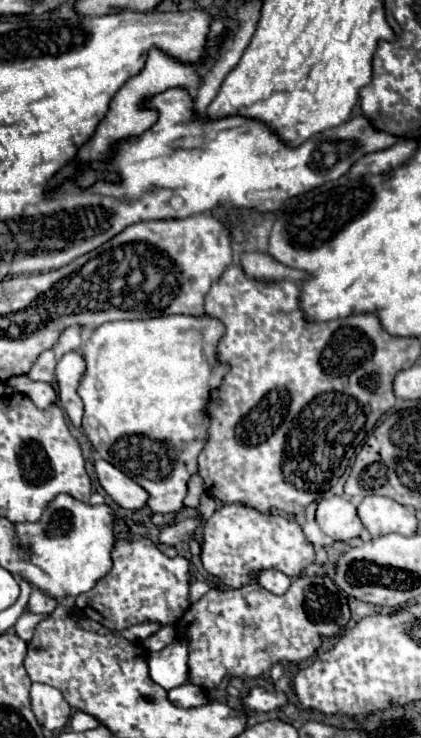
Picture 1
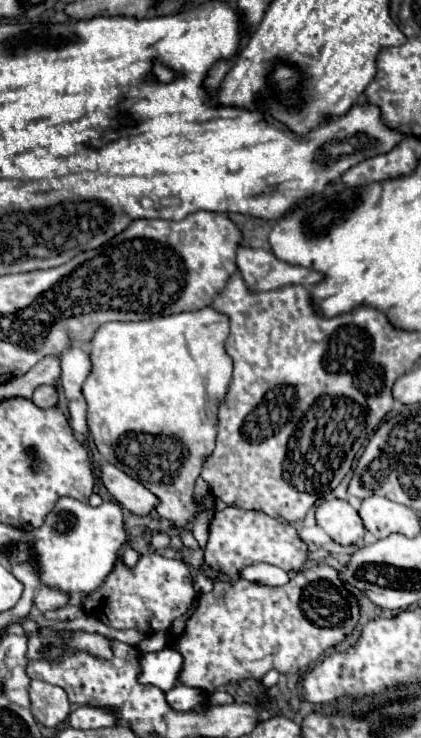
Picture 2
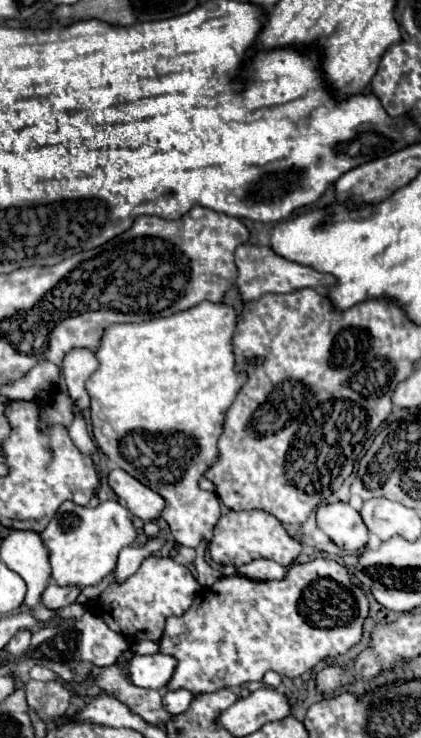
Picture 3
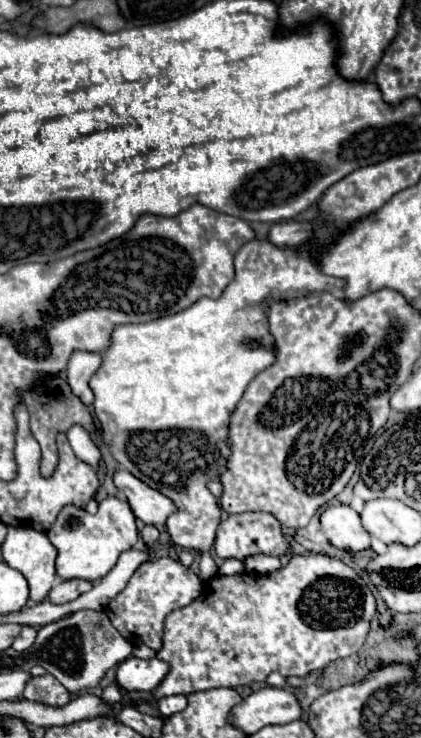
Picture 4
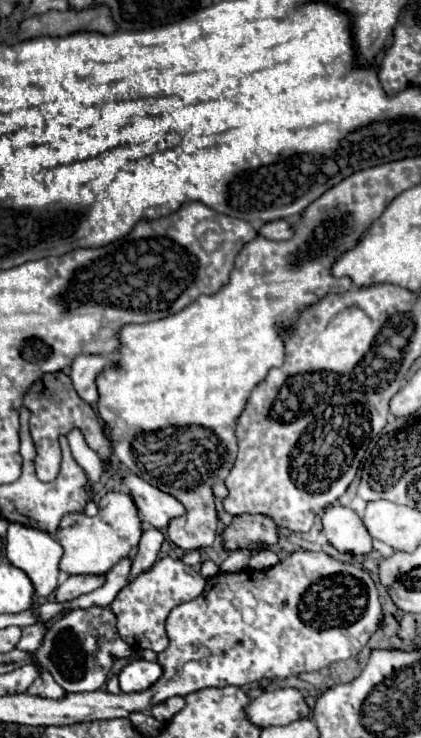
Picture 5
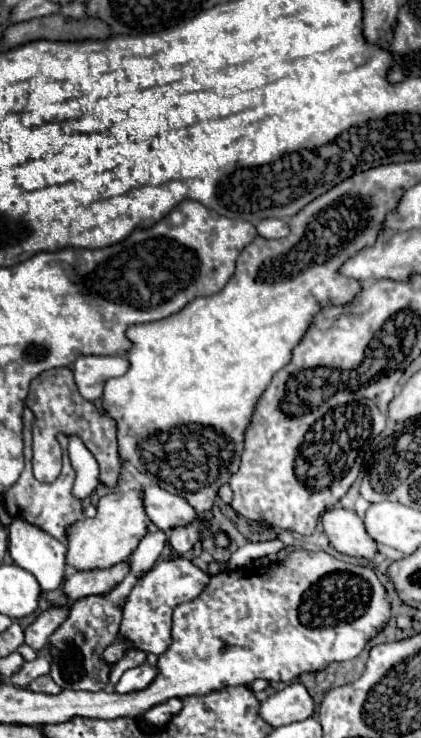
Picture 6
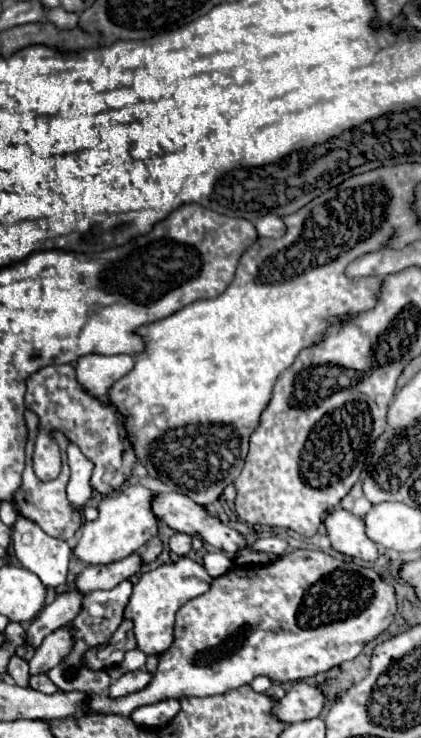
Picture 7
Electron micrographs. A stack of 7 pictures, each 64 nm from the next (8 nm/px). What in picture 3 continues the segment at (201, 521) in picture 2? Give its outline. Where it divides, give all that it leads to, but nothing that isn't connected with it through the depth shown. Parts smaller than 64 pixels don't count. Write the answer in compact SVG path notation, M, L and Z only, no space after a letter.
M202 542L196 548L196 560L194 562L196 562L196 568L198 568L198 582L200 582L200 586L212 586L222 576L222 572L218 568L214 568L212 564L208 564L204 560L204 552L206 552L207 545L207 542Z

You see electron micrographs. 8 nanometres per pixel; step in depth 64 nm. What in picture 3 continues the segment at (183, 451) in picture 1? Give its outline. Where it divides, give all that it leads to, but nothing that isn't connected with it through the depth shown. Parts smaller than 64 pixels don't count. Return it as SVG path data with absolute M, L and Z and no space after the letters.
M200 302L184 312L172 314L172 316L156 316L148 322L140 322L140 324L112 324L104 330L100 348L96 350L98 356L98 370L88 378L86 382L86 390L92 398L90 410L92 410L92 424L94 424L94 436L98 446L102 448L102 452L110 458L110 462L114 462L118 468L126 470L128 474L132 474L136 480L140 480L144 486L150 486L154 492L158 492L166 502L166 510L162 512L162 518L168 522L170 532L174 536L174 540L182 546L188 548L198 548L200 542L210 542L212 540L212 530L220 518L220 500L216 494L206 492L198 486L198 480L204 476L204 466L206 470L210 466L214 466L218 462L218 438L222 436L224 430L224 416L228 412L228 408L232 406L232 402L236 400L240 388L244 386L244 382L248 380L248 374L244 370L236 370L236 354L232 348L232 338L236 334L236 324L240 320L240 310L228 306L226 302Z

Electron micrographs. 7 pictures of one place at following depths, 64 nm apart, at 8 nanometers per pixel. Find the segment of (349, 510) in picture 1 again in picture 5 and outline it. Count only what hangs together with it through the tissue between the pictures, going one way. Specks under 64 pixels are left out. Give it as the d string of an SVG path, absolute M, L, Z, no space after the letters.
M340 504L328 506L322 514L324 534L328 542L342 554L370 554L374 550L372 536L368 534L360 516Z

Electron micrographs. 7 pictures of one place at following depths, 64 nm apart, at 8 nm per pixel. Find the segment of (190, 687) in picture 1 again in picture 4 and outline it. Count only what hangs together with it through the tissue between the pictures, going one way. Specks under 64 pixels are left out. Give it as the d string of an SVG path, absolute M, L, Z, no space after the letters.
M178 694L178 696L168 696L164 700L158 702L158 712L162 718L170 718L176 712L182 712L186 708L186 696Z

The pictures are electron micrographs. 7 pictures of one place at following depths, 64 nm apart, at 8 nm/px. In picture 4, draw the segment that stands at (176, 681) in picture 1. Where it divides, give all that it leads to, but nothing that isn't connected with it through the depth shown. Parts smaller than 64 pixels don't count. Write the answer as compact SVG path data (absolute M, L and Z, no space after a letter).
M128 658L118 666L116 682L128 692L152 692L168 674L168 664L152 658Z

